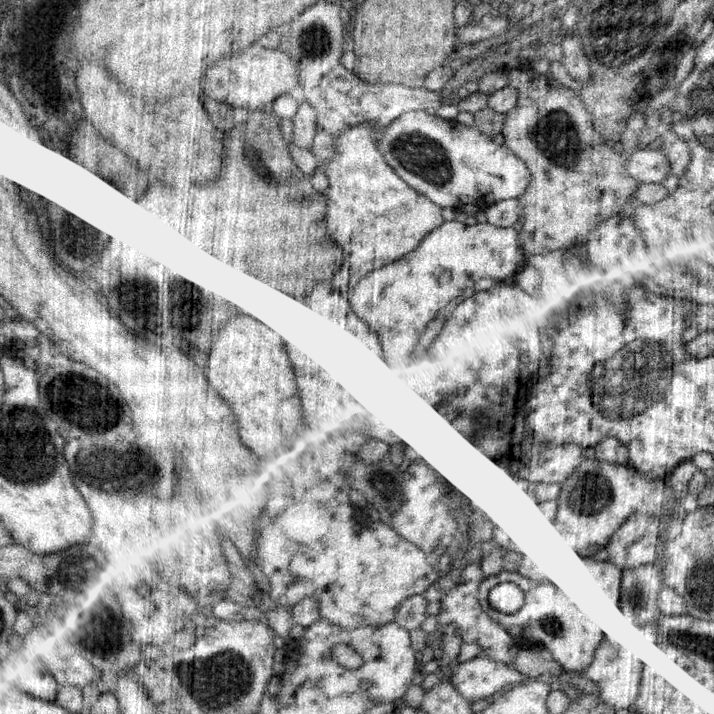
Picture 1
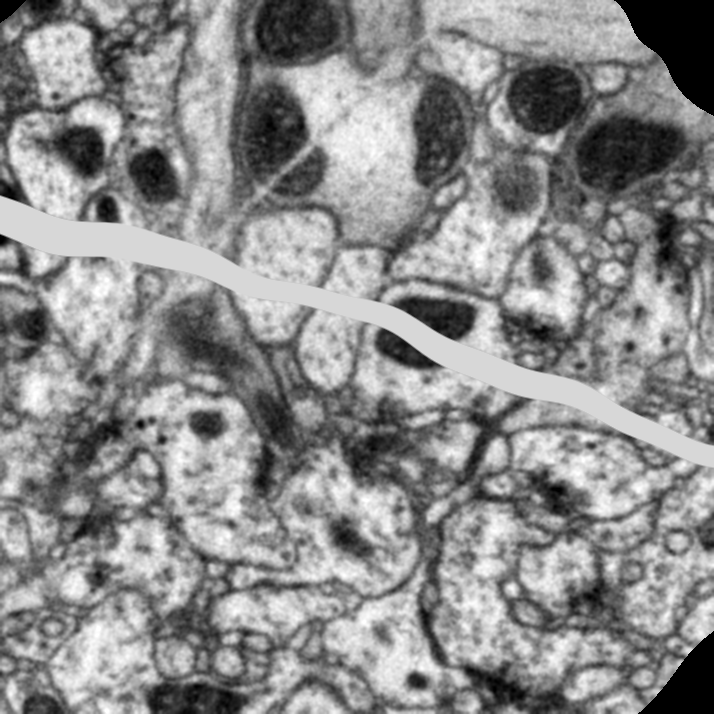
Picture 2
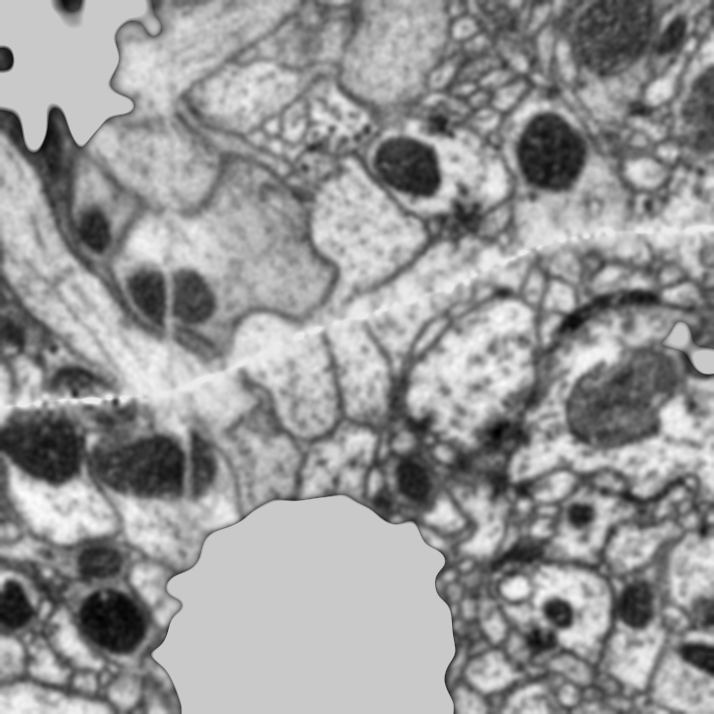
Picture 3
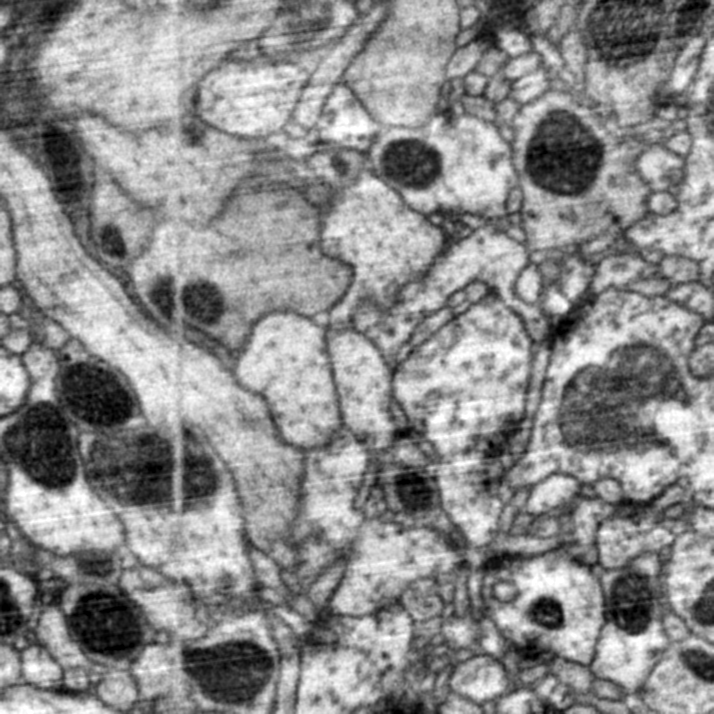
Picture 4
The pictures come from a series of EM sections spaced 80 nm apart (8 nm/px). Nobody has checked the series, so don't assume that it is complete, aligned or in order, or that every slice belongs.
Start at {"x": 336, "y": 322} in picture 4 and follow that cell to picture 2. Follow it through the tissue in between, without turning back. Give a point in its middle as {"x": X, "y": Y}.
{"x": 473, "y": 247}

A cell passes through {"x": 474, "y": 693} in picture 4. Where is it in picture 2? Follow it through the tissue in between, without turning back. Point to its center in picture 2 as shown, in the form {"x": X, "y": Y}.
{"x": 227, "y": 662}

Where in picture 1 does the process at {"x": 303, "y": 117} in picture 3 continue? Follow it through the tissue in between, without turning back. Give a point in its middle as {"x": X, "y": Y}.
{"x": 306, "y": 123}

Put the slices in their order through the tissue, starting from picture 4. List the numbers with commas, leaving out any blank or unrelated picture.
4, 3, 1, 2

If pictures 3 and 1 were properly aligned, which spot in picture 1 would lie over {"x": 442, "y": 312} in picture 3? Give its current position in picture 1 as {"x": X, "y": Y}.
{"x": 444, "y": 299}

